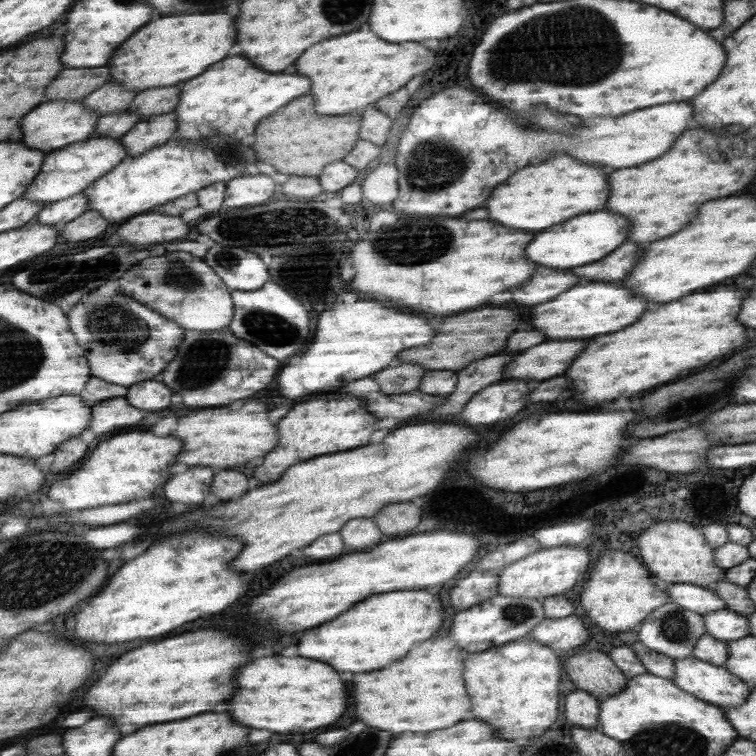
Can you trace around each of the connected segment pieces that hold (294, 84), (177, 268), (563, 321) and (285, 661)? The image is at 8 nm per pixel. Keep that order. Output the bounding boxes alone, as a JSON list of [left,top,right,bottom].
[[172,56,310,144],[117,249,234,330],[528,282,648,340],[228,656,348,734]]

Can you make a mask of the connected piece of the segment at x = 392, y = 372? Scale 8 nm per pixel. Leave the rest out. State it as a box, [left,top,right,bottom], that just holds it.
[374,364,428,394]

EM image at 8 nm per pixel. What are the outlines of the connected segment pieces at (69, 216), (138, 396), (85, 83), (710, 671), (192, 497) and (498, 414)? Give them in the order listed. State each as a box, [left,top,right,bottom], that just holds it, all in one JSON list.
[[34,192,88,226],[126,380,172,410],[46,66,110,101],[674,659,750,706],[164,466,214,504],[460,380,530,426]]

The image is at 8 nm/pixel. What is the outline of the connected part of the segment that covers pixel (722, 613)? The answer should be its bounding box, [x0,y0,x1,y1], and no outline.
[702,609,750,642]

